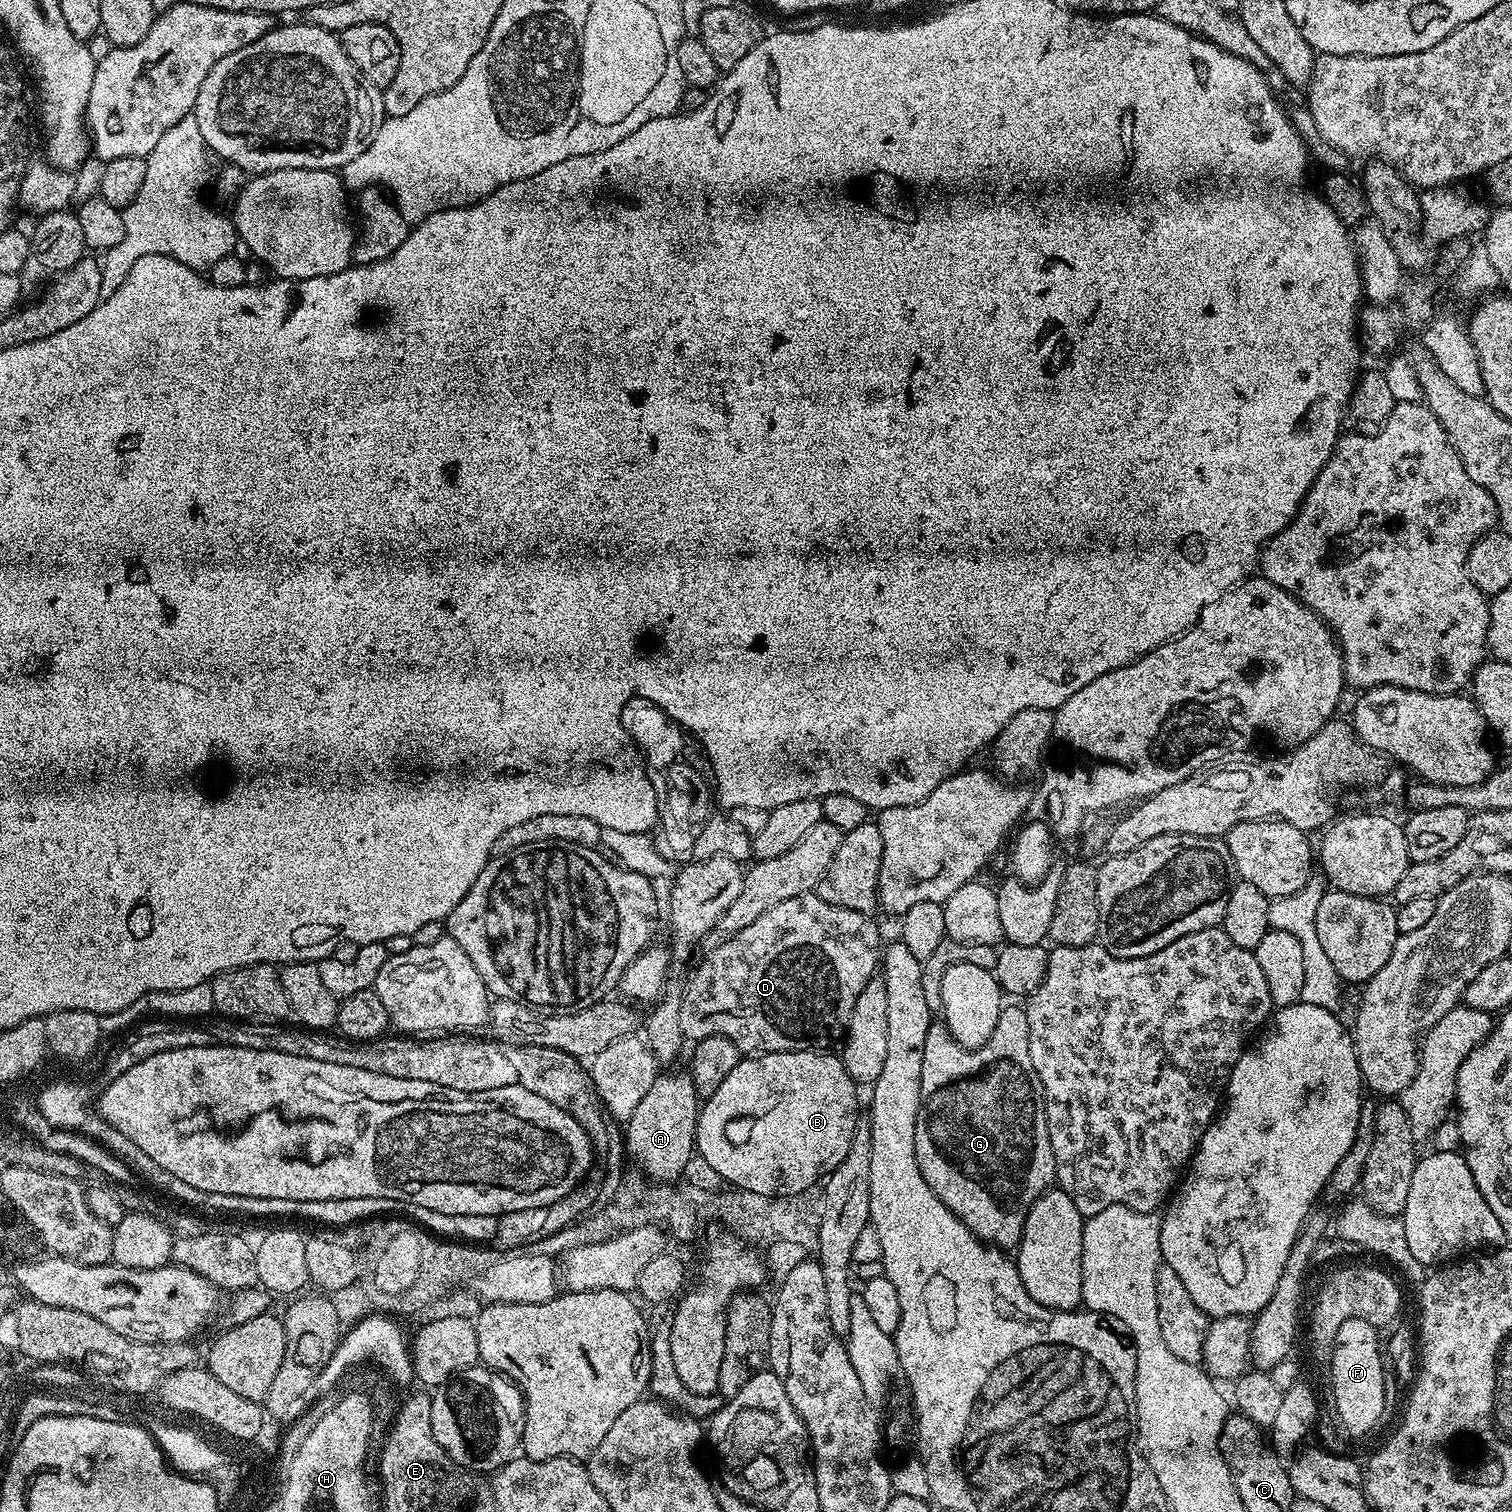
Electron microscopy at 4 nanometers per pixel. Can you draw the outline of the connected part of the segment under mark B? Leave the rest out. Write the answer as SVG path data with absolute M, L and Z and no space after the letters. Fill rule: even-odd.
M828 1050L765 1052L741 1058L738 1066L734 1066L734 1070L730 1070L730 1075L722 1082L722 1086L718 1086L718 1091L709 1100L703 1101L700 1116L696 1120L695 1151L699 1156L710 1162L710 1166L721 1175L725 1185L731 1186L733 1189L753 1191L754 1194L770 1197L797 1196L800 1193L815 1189L827 1177L829 1172L836 1169L838 1162L842 1162L842 1158L846 1158L846 1150L850 1150L850 1142L854 1138L856 1118L861 1111L860 1100L856 1097L858 1086L850 1078L850 1074L846 1074L843 1059L839 1055L831 1056L830 1053L831 1051Z

